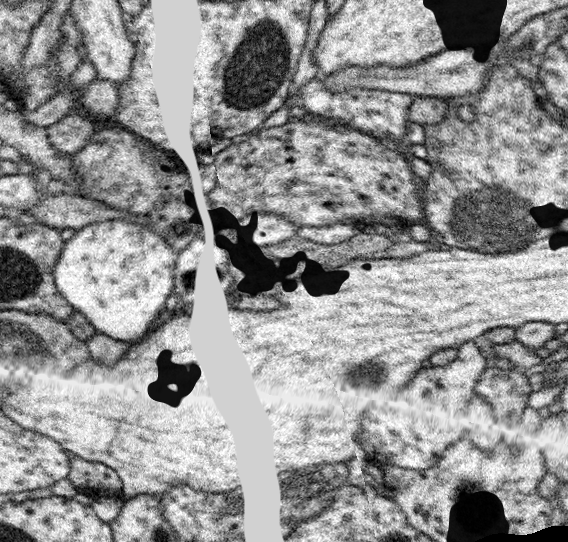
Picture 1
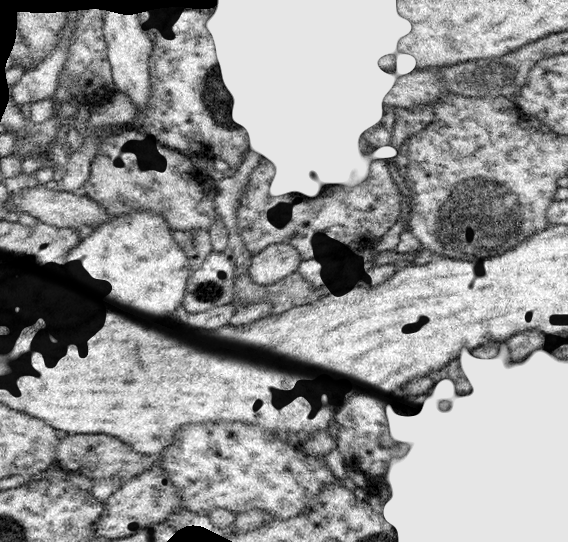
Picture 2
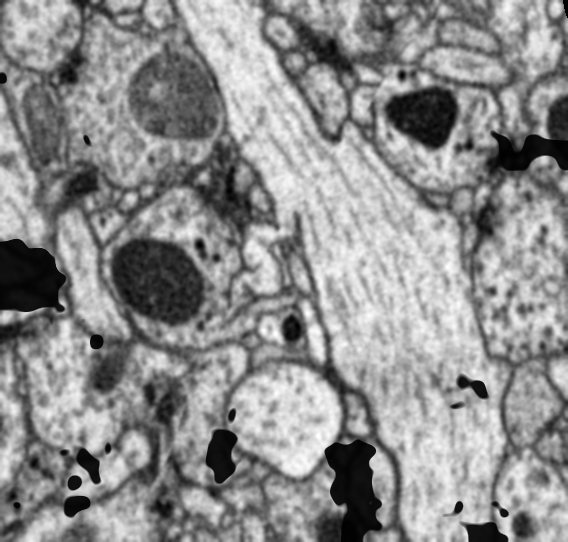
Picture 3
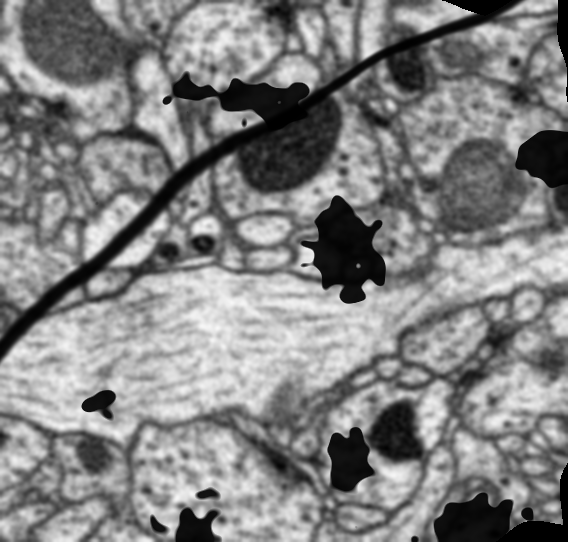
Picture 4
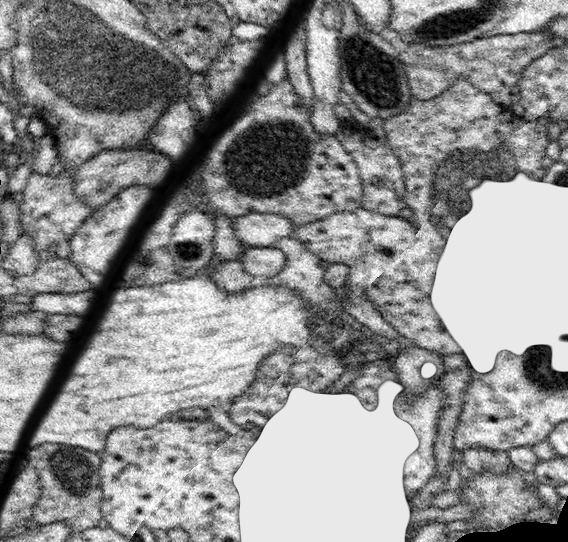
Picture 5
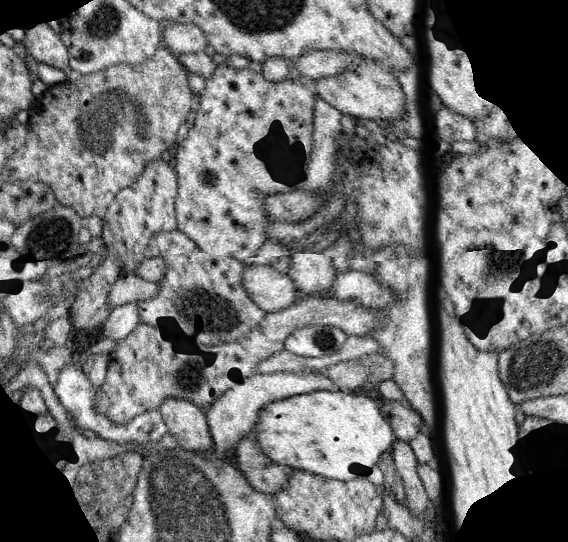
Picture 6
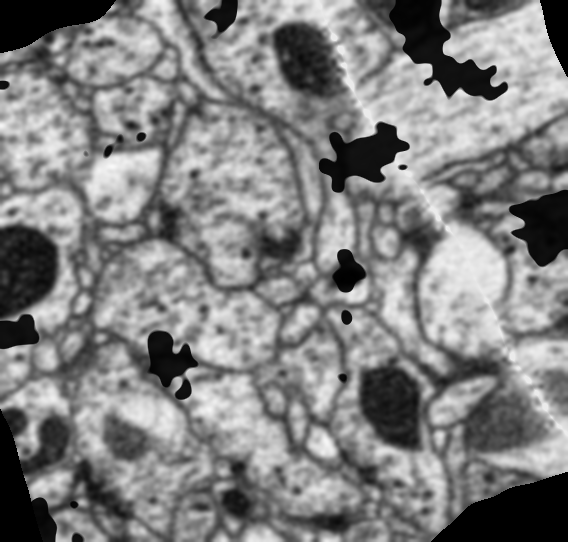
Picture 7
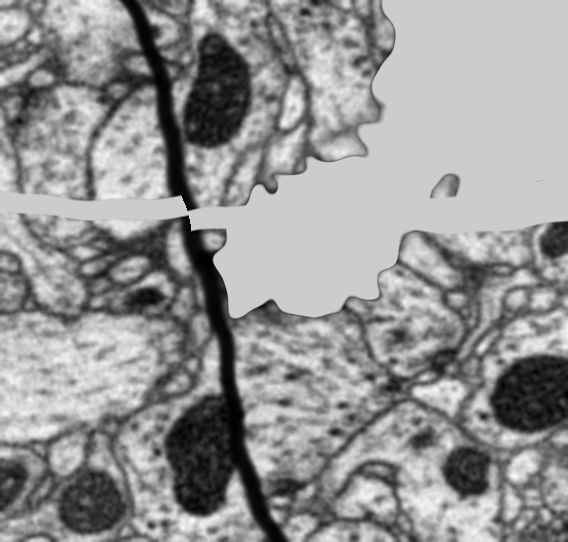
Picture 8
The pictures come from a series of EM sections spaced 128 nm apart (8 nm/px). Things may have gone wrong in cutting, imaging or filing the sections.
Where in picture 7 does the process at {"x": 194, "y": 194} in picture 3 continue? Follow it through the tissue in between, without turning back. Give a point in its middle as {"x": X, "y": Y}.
{"x": 313, "y": 366}

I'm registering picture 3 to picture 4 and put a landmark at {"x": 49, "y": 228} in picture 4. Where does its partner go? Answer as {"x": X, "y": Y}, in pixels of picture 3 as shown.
{"x": 279, "y": 512}

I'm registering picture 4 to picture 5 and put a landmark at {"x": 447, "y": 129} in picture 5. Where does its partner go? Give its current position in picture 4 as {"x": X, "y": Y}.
{"x": 464, "y": 111}

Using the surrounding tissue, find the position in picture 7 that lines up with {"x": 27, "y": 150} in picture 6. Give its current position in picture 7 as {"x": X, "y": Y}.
{"x": 146, "y": 520}

